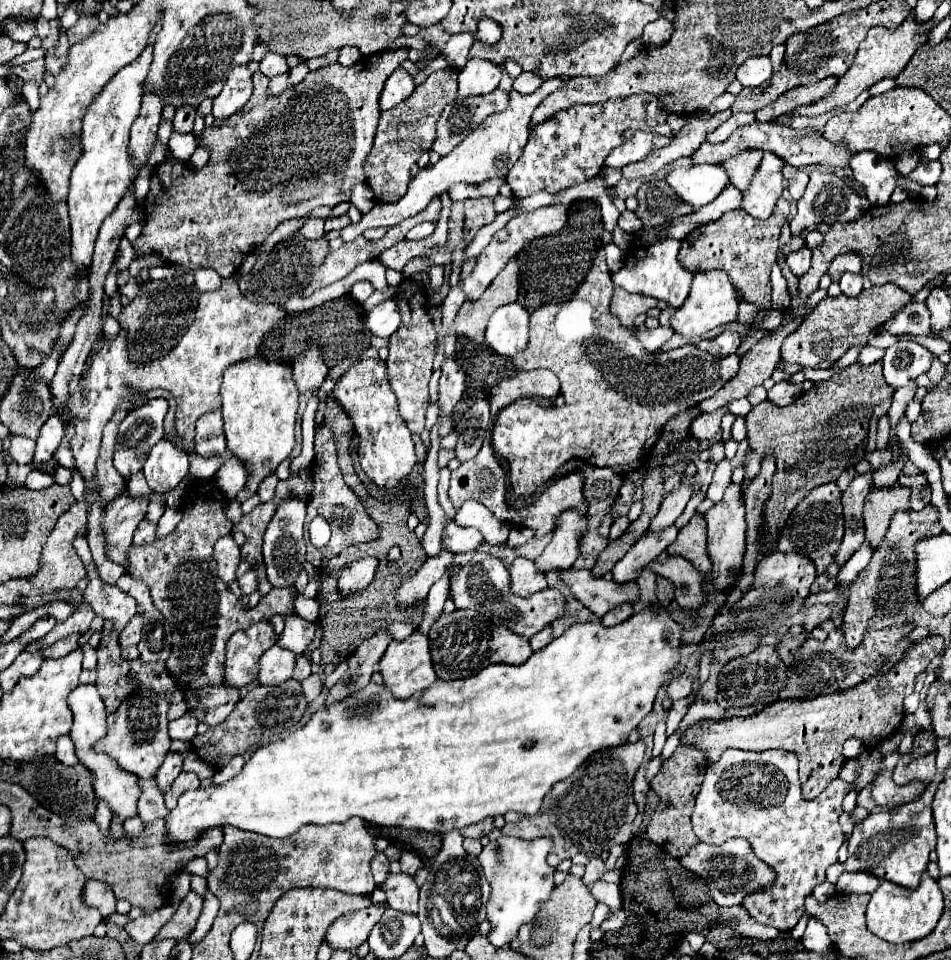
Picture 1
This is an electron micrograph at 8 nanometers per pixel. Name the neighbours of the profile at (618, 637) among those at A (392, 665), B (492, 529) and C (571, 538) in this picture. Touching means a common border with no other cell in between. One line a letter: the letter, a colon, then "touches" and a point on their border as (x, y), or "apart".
A: touches (411, 695)
B: apart
C: apart

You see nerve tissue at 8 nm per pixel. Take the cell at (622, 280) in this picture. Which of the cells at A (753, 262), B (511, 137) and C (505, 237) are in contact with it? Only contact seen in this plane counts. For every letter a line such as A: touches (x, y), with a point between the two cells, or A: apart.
A: touches (682, 262)
B: apart
C: apart

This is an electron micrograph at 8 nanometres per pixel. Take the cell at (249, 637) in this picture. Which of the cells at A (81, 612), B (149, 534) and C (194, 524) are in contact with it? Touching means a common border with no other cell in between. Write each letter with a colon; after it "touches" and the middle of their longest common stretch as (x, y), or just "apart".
A: apart
B: apart
C: touches (225, 651)

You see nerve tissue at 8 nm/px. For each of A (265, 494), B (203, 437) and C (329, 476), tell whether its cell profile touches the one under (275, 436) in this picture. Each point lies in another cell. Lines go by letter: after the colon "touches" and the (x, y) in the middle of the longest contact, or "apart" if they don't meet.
A: touches (262, 480)
B: touches (223, 429)
C: apart

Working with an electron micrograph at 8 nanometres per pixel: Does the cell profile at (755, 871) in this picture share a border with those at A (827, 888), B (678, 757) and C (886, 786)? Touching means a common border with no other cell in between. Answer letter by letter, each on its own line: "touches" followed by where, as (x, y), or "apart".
A: apart
B: touches (689, 849)
C: apart

